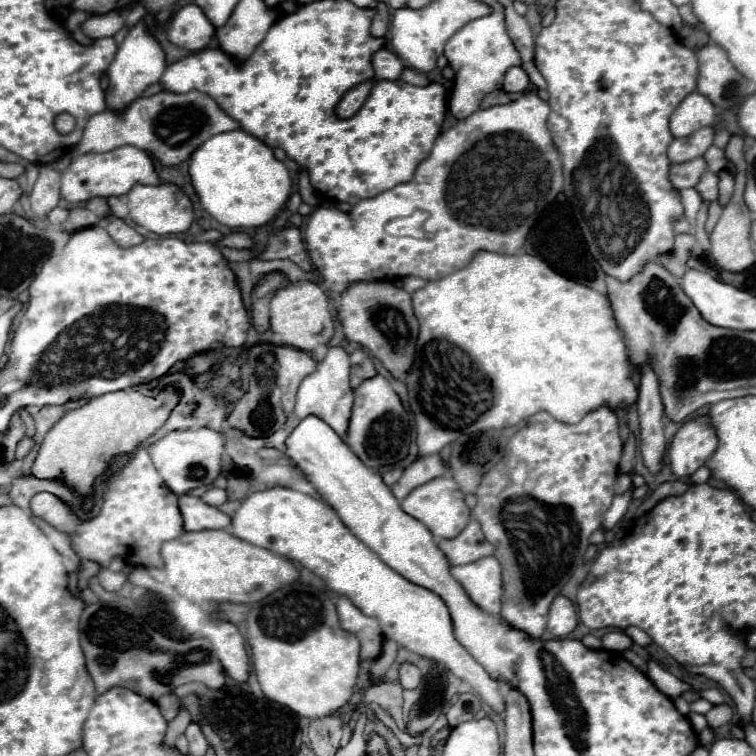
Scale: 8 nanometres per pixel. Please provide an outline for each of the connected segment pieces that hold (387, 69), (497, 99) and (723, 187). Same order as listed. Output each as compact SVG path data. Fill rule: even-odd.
M385 47L373 55L371 65L373 65L377 79L397 79L405 67L405 63L399 59L399 55L395 55L393 51L389 51Z
M497 89L497 91L489 93L489 95L483 99L483 107L487 109L487 107L493 107L493 105L505 105L505 103L509 103L509 101L511 101L509 95L507 95L503 89Z
M723 169L717 173L717 177L719 177L719 199L717 201L721 207L725 207L733 195L733 175L727 169Z

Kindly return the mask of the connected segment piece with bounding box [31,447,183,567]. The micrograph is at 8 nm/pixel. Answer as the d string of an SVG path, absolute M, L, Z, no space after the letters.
M139 447L135 455L127 461L127 465L121 469L121 473L111 477L111 481L107 483L105 503L101 505L97 517L81 521L57 497L49 493L37 493L31 499L31 511L59 531L71 533L73 547L79 557L93 559L101 567L107 567L115 555L123 557L135 567L161 567L161 545L183 533L177 495L167 489L157 469L153 467L149 453L143 447Z

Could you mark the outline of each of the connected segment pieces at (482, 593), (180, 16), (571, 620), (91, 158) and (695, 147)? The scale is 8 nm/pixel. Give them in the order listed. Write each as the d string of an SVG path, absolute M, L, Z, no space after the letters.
M495 557L451 567L451 575L463 585L467 595L485 613L497 615L501 609L501 573Z
M189 3L181 7L171 19L167 37L173 45L183 47L191 53L197 53L211 43L213 33L215 33L215 27L207 21L205 13L197 5Z
M559 595L555 597L555 601L551 603L549 609L549 621L547 621L547 631L553 637L565 637L567 633L571 633L577 625L577 613L575 613L575 605Z
M125 145L107 153L77 155L71 161L71 165L61 173L61 195L69 203L85 203L91 197L127 195L133 185L161 185L161 183L163 181L157 175L151 157L143 149Z
M703 127L703 129L695 131L689 137L673 139L673 143L667 149L669 163L671 165L677 165L677 163L693 161L693 159L701 157L711 143L713 143L713 129L711 127Z

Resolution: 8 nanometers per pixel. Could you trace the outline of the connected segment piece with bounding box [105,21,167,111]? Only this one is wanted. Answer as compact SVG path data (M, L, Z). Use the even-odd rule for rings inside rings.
M139 21L125 37L125 41L121 43L113 63L109 65L109 89L107 89L107 107L111 111L123 111L125 107L129 107L137 97L143 95L143 91L157 83L165 71L167 63L165 63L165 53L161 49L161 45L145 31L143 21Z

